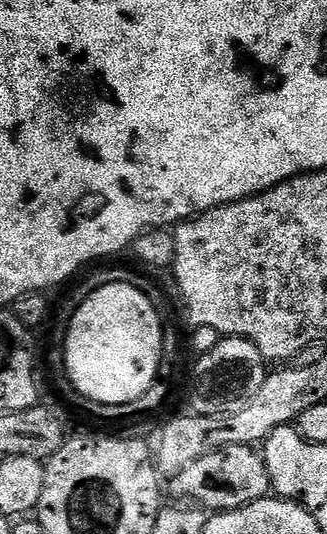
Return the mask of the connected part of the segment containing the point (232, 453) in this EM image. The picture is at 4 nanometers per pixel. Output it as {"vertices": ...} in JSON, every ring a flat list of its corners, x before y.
{"vertices":[[254,446,228,447,225,453,204,455,202,460,186,472,187,491,208,512,236,511,247,507,259,499,268,498,271,478,267,472,267,462]]}

